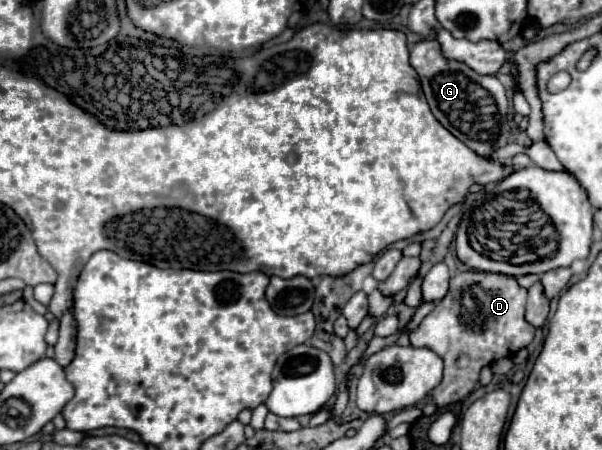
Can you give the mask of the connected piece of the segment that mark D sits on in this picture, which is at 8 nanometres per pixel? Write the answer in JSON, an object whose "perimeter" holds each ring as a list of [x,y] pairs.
{"perimeter":[[[459,272],[451,278],[449,292],[437,302],[437,308],[411,332],[411,344],[429,348],[445,362],[441,384],[433,390],[429,414],[453,402],[461,402],[477,384],[483,366],[501,358],[511,358],[525,348],[535,328],[525,320],[527,290],[517,284],[515,276],[493,272]]]}

